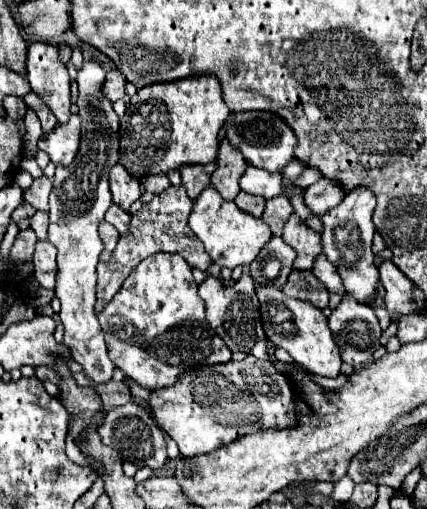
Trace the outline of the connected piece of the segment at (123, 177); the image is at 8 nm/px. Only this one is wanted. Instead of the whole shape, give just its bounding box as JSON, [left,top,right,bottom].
[110,163,140,211]

